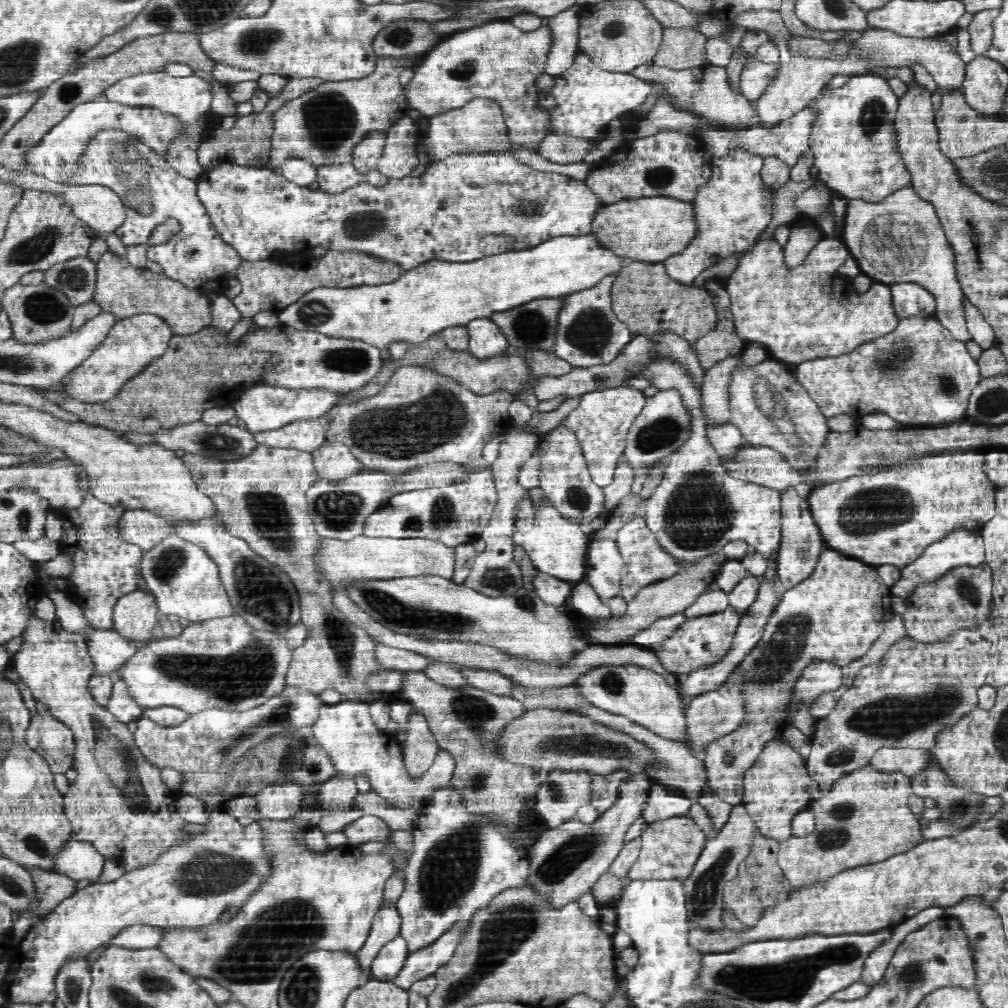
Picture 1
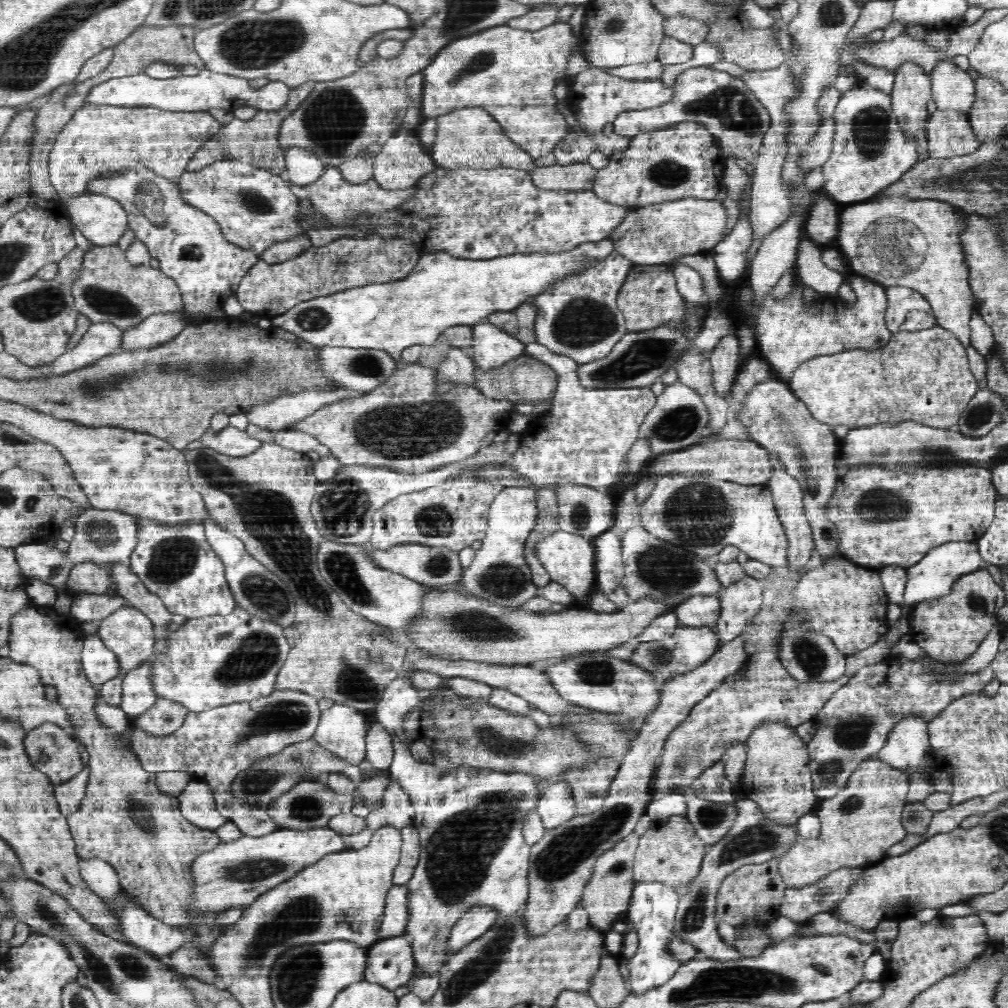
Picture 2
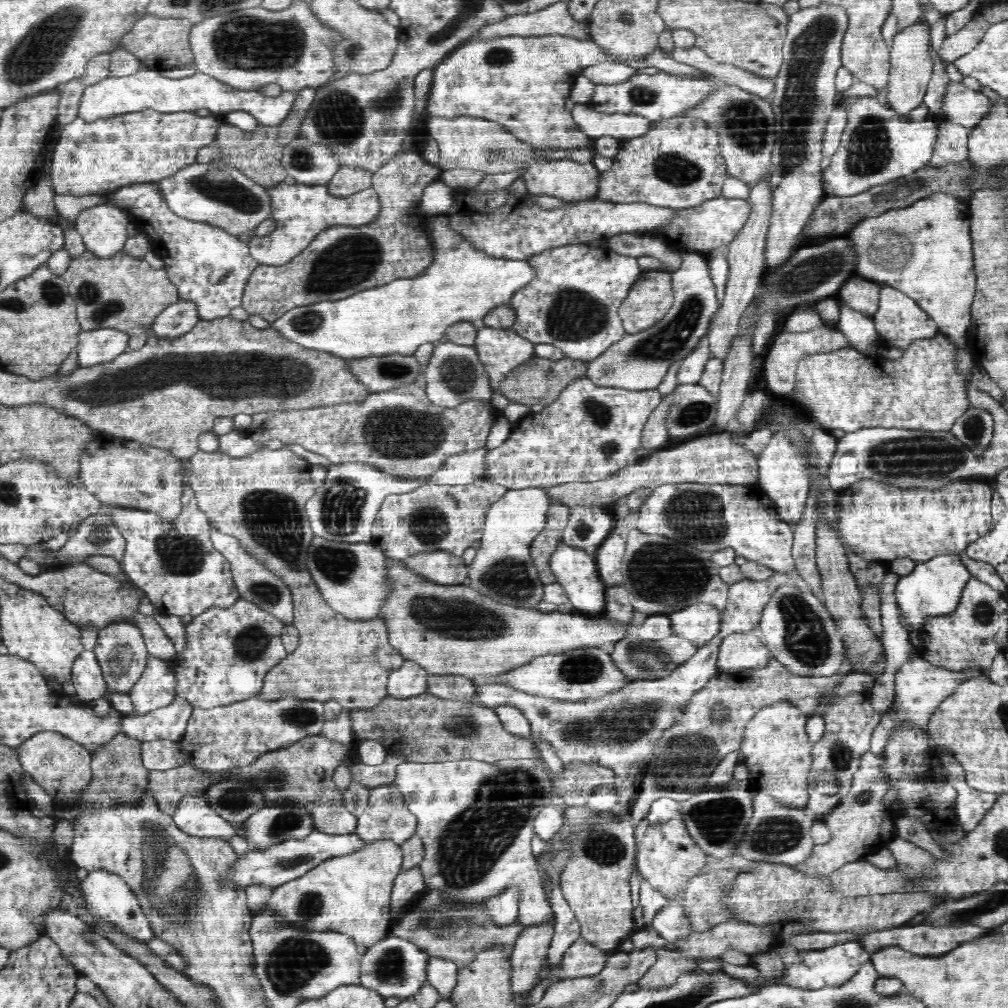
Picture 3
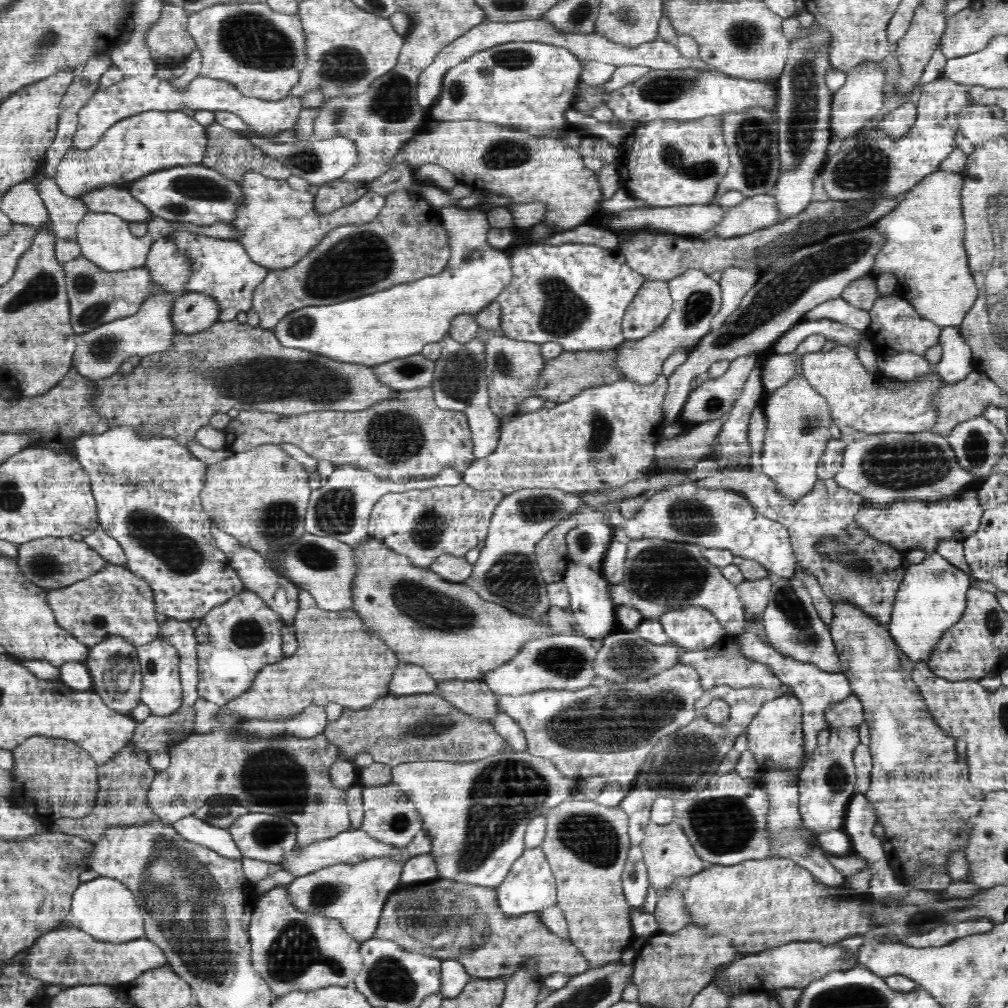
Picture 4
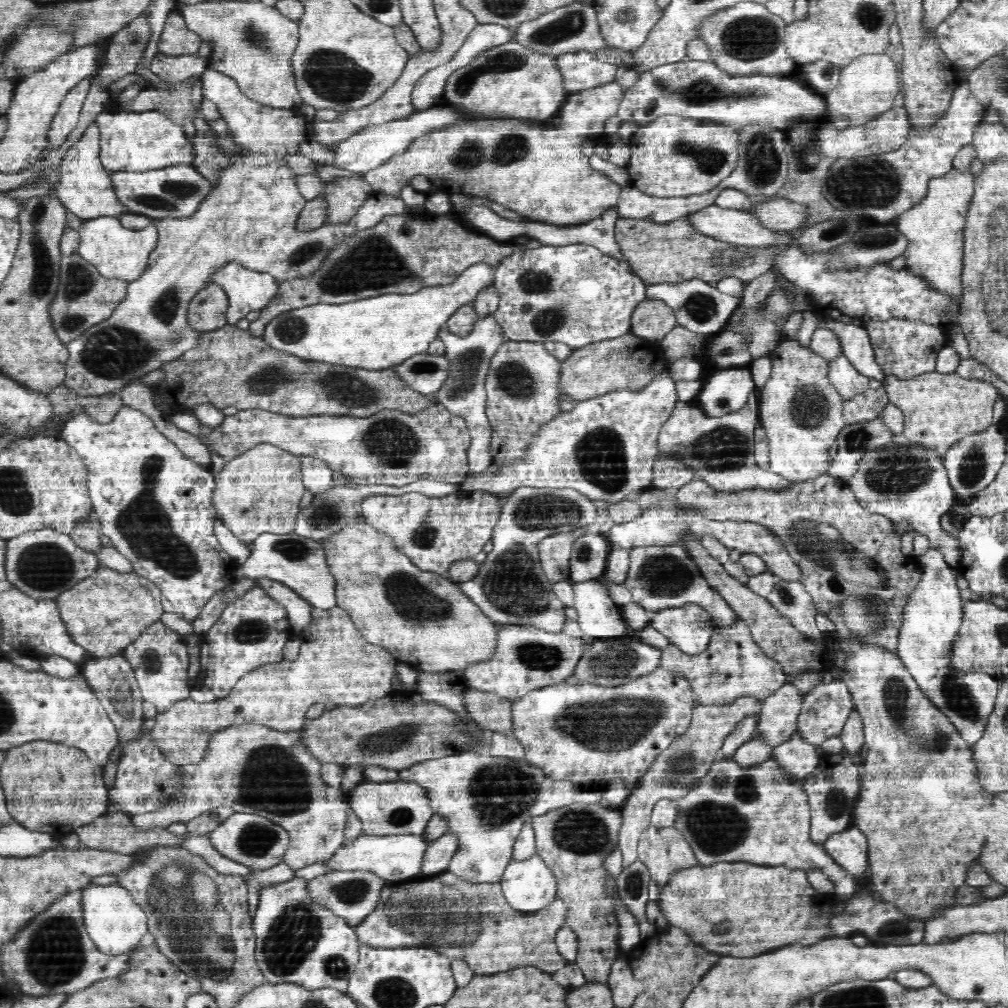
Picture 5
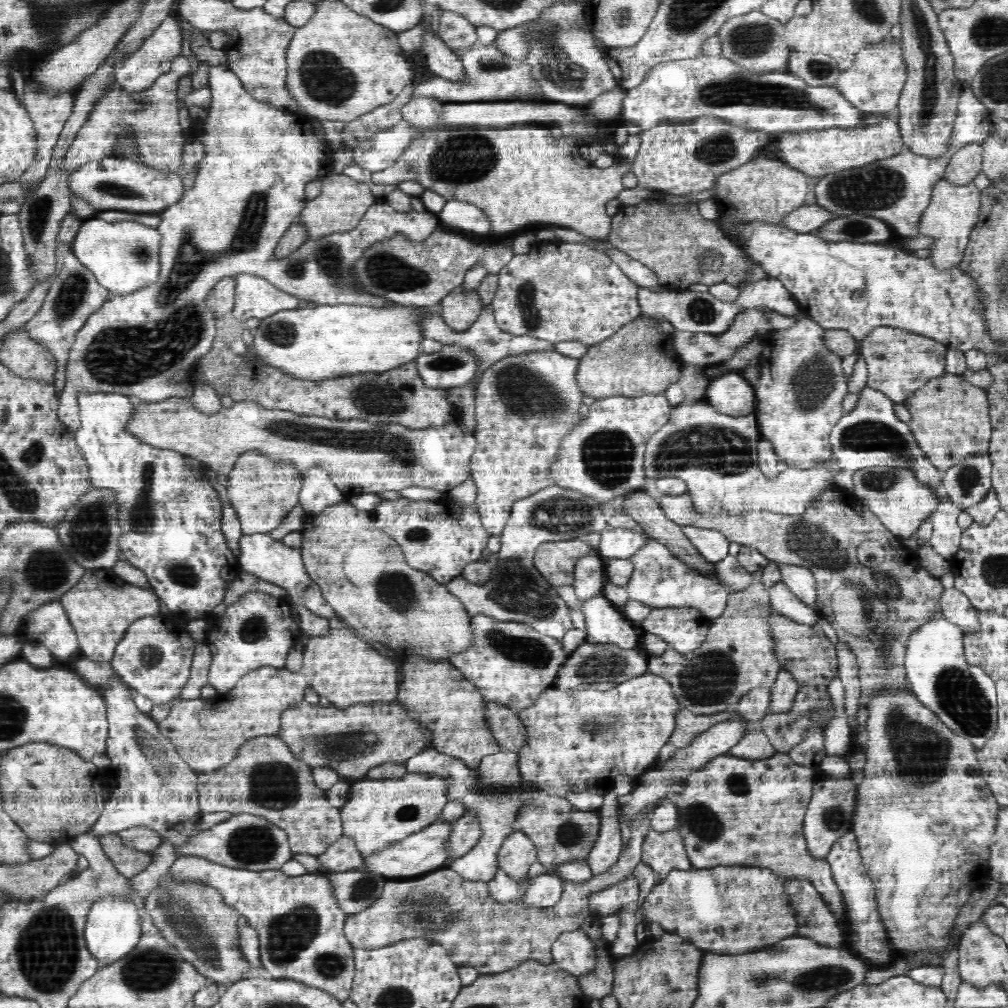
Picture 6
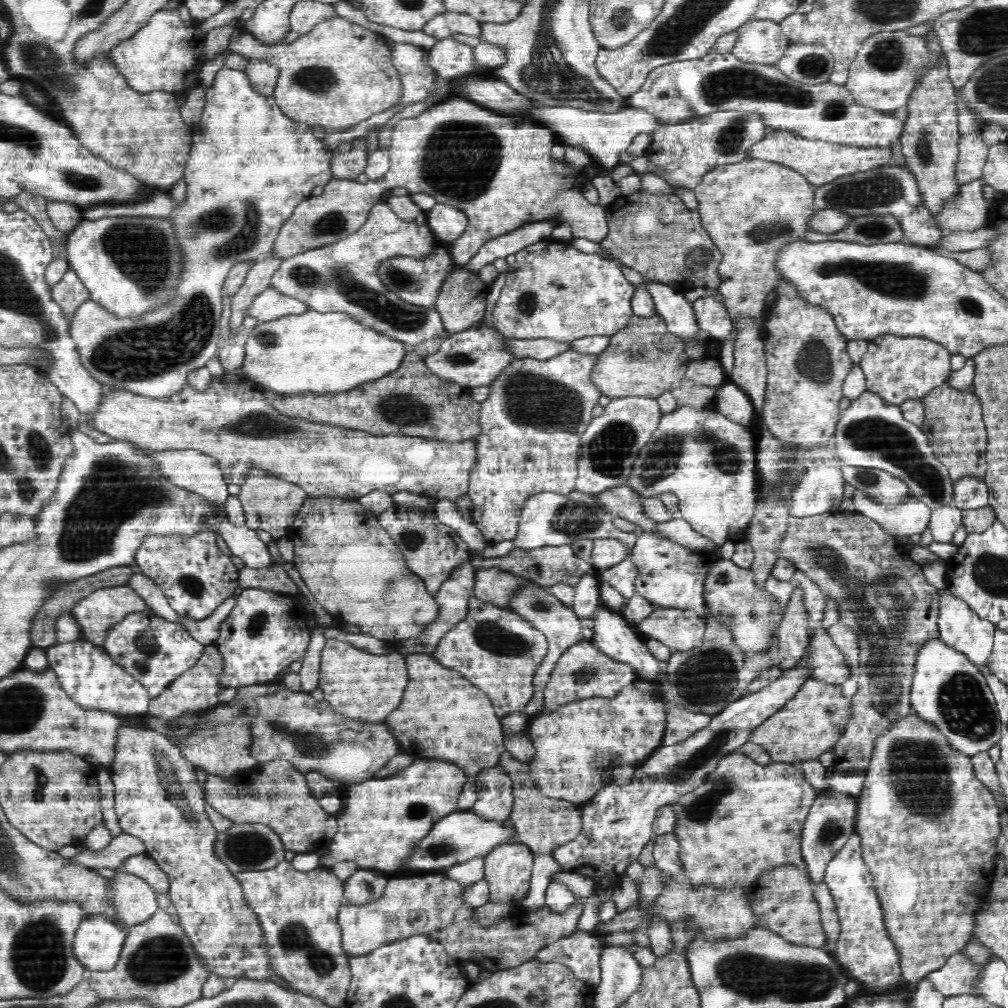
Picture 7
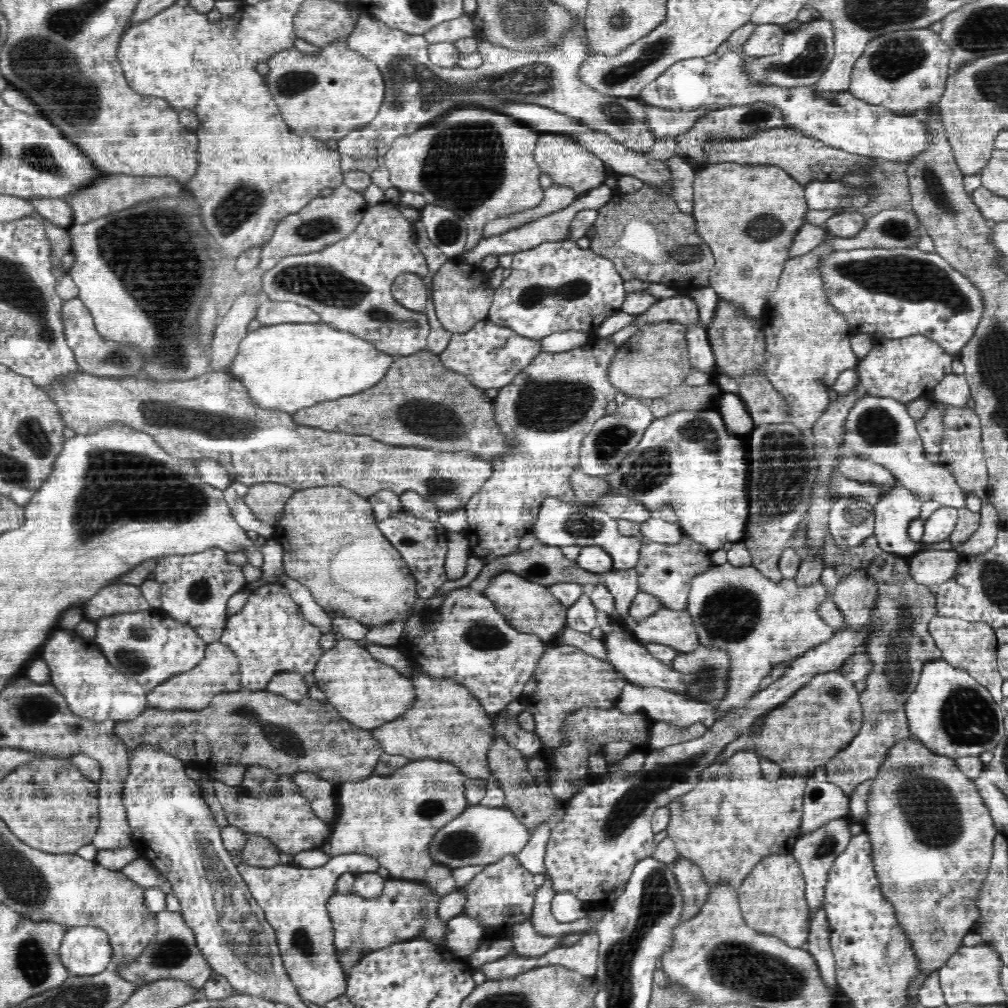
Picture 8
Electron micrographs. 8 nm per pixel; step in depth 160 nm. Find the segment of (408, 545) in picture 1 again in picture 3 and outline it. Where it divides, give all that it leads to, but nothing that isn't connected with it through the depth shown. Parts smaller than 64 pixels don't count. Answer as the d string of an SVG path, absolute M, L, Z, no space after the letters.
M443 550L412 554L400 560L400 563L404 563L420 577L443 585L462 585L468 576L468 565L464 559Z

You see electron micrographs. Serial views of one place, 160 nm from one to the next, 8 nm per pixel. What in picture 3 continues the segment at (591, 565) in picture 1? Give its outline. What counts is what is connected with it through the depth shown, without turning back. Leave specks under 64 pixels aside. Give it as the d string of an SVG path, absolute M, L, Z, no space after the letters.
M610 534L602 544L599 545L596 554L596 566L600 580L607 586L613 587L624 582L624 576L621 573L622 558L624 558L624 549L626 540L618 534Z

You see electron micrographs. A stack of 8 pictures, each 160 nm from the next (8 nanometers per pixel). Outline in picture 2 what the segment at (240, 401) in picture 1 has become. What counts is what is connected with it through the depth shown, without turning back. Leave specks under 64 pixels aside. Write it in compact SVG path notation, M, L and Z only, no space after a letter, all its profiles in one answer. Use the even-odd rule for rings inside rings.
M609 238L599 241L582 241L574 248L562 249L560 252L512 253L509 256L485 260L459 259L447 255L446 252L430 252L429 255L422 255L411 274L401 280L368 284L327 296L315 297L313 300L294 305L282 315L276 316L271 322L273 327L293 333L312 346L374 348L386 351L394 362L398 362L404 348L434 344L436 339L443 335L449 327L458 325L472 327L494 313L514 310L528 299L552 291L557 283L570 279L571 276L585 274L586 271L596 267L601 260L610 256L612 252L615 252L614 243ZM350 388L338 391L303 391L299 394L277 397L270 403L254 404L250 412L245 414L250 423L274 432L303 421L324 405L346 398L360 398L364 394L367 393Z

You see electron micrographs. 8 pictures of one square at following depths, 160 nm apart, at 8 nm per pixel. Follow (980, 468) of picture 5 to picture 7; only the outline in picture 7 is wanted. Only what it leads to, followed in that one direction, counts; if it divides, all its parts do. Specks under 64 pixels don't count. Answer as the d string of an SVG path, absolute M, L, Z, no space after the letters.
M963 477L953 481L953 505L961 511L982 508L989 505L989 487L982 479L976 477Z

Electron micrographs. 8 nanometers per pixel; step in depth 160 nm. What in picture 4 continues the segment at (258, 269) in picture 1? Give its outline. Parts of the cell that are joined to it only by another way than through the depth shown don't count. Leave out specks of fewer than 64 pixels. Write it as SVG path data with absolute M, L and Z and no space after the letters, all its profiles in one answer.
M413 175L408 189L388 195L382 212L374 220L331 229L296 265L268 272L252 294L251 307L260 315L259 328L273 330L289 312L299 308L355 300L443 272L451 257L447 234L442 226L432 232L420 230L424 228L420 222L426 222L430 216L426 216L429 205L417 194L416 182L418 176Z

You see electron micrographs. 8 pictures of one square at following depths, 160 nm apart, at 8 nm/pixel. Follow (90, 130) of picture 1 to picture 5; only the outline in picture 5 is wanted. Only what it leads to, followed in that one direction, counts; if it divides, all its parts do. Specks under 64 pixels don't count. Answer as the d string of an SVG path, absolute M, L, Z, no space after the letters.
M101 112L98 117L101 149L99 164L108 174L118 171L145 171L172 167L177 164L190 165L194 158L193 144L184 135L182 127L176 125L163 112Z

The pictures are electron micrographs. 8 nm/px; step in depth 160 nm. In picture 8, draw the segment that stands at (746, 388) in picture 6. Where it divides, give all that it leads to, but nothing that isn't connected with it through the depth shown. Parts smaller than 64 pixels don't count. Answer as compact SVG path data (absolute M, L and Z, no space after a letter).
M722 392L715 406L726 421L726 426L730 432L734 432L735 435L752 432L754 428L753 419L740 396Z

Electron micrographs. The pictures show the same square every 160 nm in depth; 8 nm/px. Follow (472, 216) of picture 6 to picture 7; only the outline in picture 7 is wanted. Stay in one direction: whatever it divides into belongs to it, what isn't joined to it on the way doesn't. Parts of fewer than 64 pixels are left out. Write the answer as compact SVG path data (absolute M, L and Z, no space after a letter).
M436 203L426 212L427 225L433 232L436 242L452 244L464 234L468 217L452 205Z

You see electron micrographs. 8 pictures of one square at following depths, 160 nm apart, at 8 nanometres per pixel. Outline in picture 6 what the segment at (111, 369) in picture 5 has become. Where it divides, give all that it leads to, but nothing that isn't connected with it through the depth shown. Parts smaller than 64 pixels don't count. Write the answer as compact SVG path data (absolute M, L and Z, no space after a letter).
M227 66L211 67L209 70L209 88L211 90L211 103L207 108L206 119L202 119L196 122L188 135L191 138L195 138L202 143L204 147L204 156L200 162L197 163L197 171L194 185L186 191L182 200L178 203L174 203L172 206L165 208L160 214L162 220L157 226L158 232L161 236L160 248L159 248L159 261L160 272L159 280L155 284L144 286L144 288L137 292L122 295L112 295L112 298L98 310L94 315L90 316L86 320L85 326L75 336L75 341L70 348L69 356L66 362L66 368L63 369L63 392L59 398L58 406L58 420L60 424L65 426L67 432L75 433L81 425L80 413L78 406L78 399L81 395L97 395L98 392L104 392L105 394L120 394L126 397L136 399L137 401L144 401L146 403L164 403L168 399L174 399L175 397L190 398L193 394L193 388L190 384L184 382L174 383L172 378L174 374L182 372L182 370L189 370L190 366L194 364L194 360L198 360L200 356L206 356L210 352L214 342L215 335L217 334L217 320L212 315L210 310L207 310L204 301L211 294L211 290L214 286L228 277L234 277L239 273L249 273L250 275L262 276L266 278L272 285L278 289L296 296L299 300L306 302L314 302L314 304L358 304L358 305L395 305L394 301L376 299L375 296L362 296L362 289L358 285L354 284L354 288L350 288L350 282L354 282L354 275L352 275L352 265L359 260L359 257L363 256L364 249L368 245L374 244L376 241L383 241L396 233L404 233L405 236L410 237L414 241L422 241L426 237L430 236L434 232L434 224L438 222L438 217L435 213L428 210L415 211L412 210L398 210L394 209L392 205L386 201L380 201L374 203L364 213L359 224L356 228L348 230L346 232L334 232L326 236L317 238L316 240L307 240L296 253L290 254L290 257L281 258L275 257L277 244L280 242L282 235L288 230L288 227L292 223L296 223L300 212L306 203L309 201L304 191L305 185L316 178L321 178L330 174L332 171L329 169L331 164L330 158L326 156L326 148L329 146L318 138L311 129L311 119L307 115L302 115L300 112L285 112L282 109L276 108L270 103L256 100L244 87L242 81L238 78L238 75L234 74L234 71L230 70Z

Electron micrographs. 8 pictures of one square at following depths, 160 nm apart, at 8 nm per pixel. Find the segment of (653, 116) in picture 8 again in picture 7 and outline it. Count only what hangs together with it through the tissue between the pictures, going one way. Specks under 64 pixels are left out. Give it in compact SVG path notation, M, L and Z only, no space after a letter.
M535 105L530 110L530 114L520 114L519 116L526 116L526 118L534 116L532 121L542 122L543 126L552 128L552 132L565 148L576 147L588 152L607 172L611 172L612 168L620 163L618 155L627 150L634 140L634 136L637 134L650 135L656 128L662 126L662 123L658 123L658 119L651 118L646 111L635 110L630 106L625 106L616 112L586 112L570 106Z

